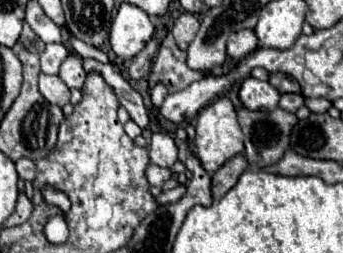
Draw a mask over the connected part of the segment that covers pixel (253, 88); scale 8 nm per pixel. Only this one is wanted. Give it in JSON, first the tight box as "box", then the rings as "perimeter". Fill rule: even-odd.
{"box":[239,77,281,111],"perimeter":[[[247,77],[241,85],[239,97],[247,109],[253,111],[273,111],[279,107],[279,97],[281,93],[273,89],[267,81],[259,81],[253,77]]]}

